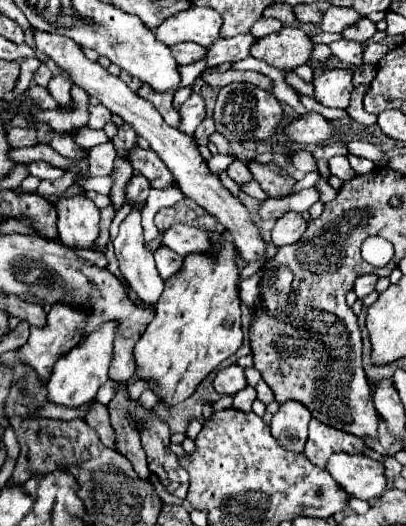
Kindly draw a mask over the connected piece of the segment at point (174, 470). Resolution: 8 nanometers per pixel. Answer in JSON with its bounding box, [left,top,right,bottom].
[132,402,188,498]

